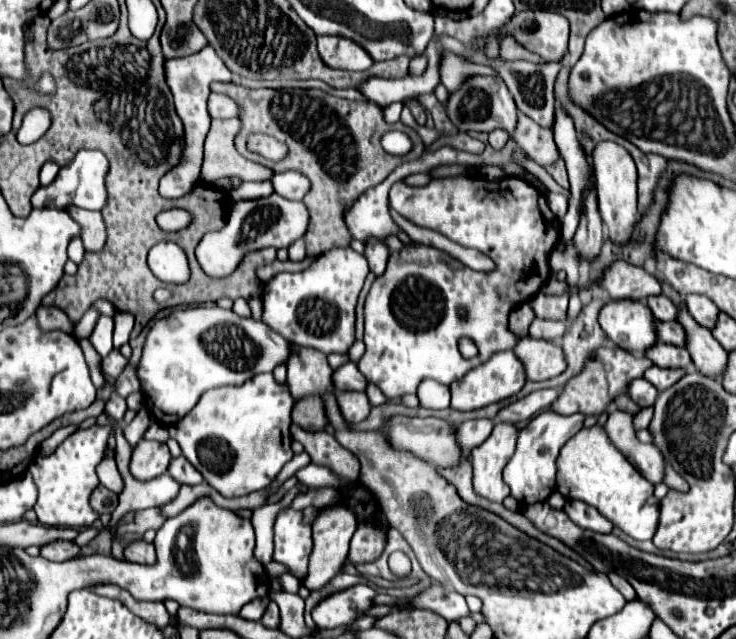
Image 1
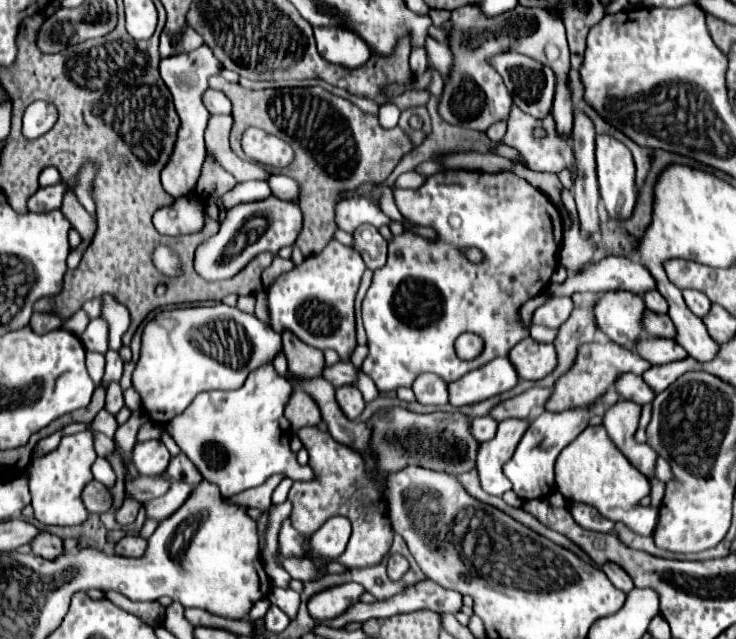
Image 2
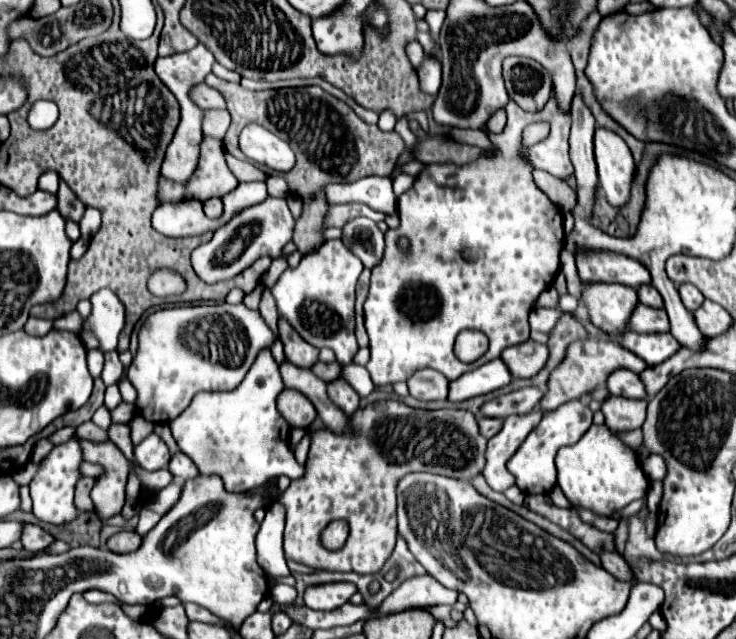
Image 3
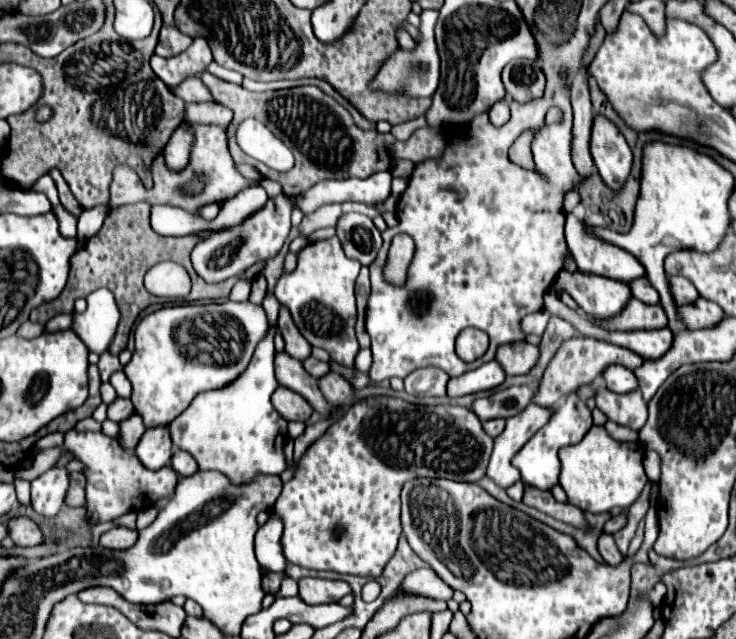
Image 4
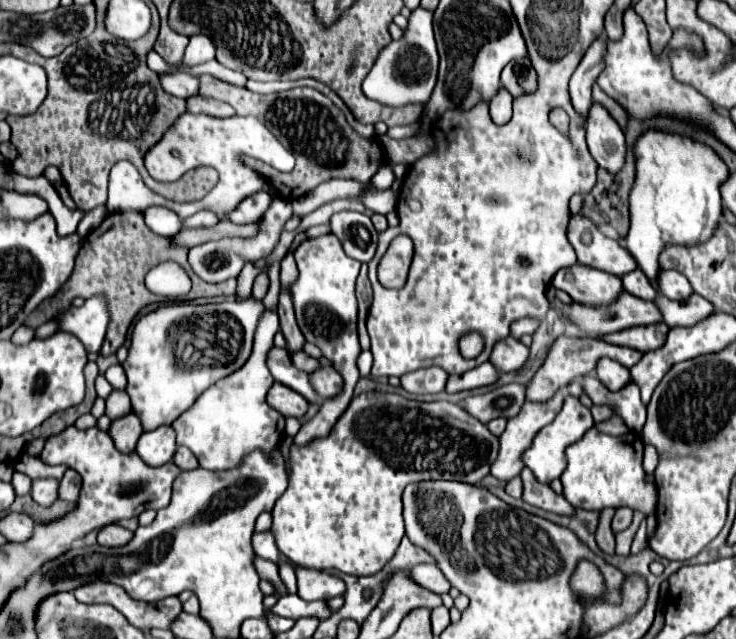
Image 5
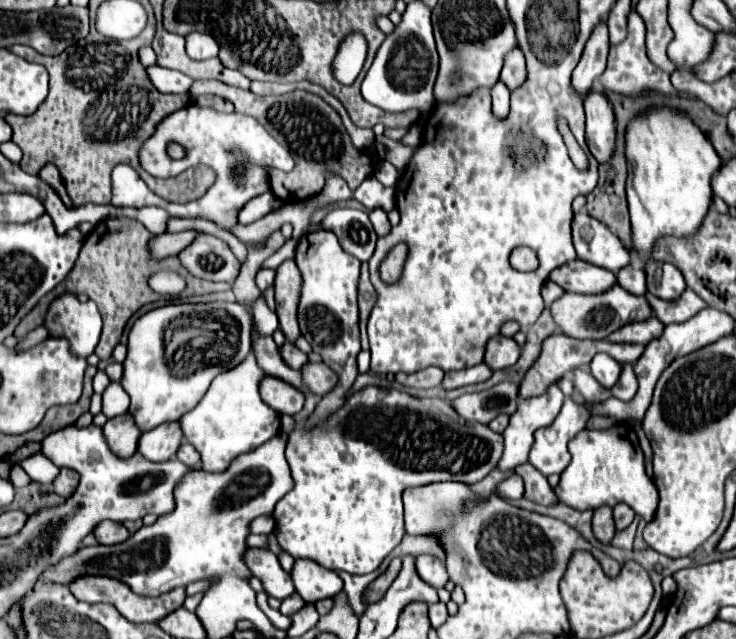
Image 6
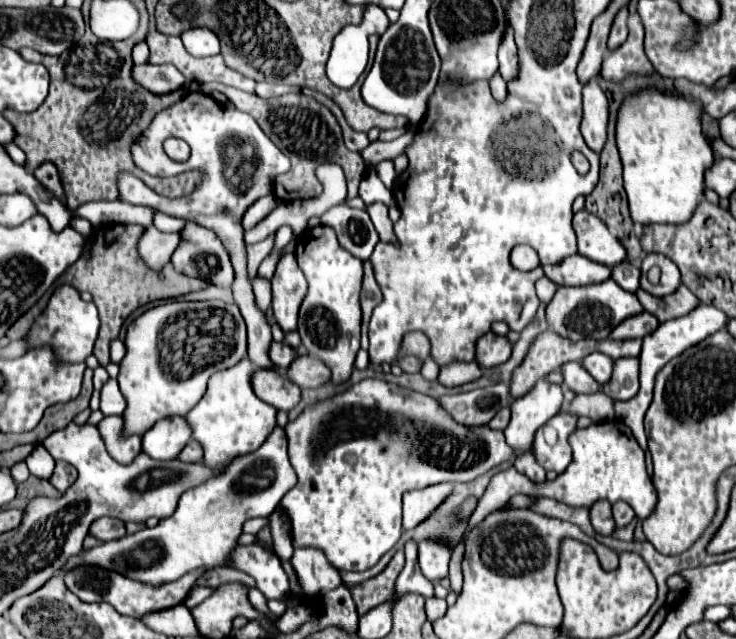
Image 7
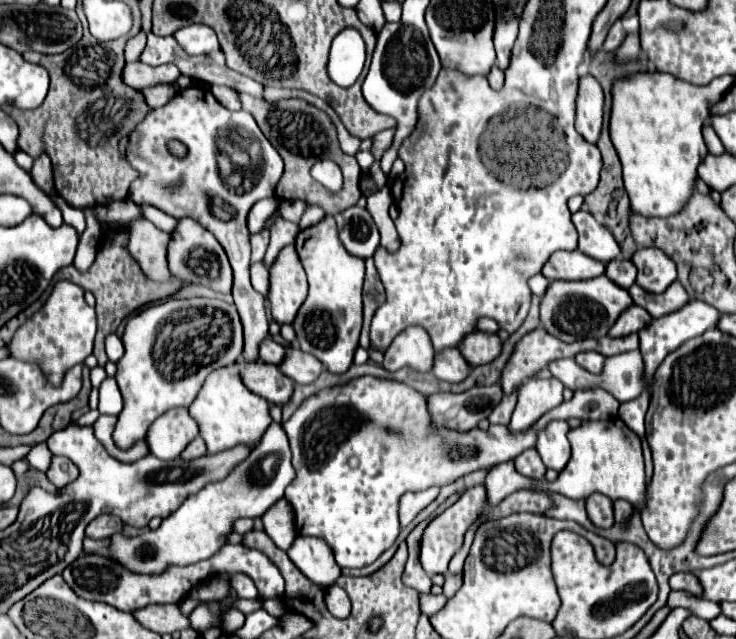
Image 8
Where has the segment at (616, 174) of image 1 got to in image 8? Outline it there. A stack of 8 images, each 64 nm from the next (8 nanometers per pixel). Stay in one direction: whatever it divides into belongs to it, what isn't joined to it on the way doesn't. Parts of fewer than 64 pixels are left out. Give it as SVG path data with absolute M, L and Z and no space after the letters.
M590 74L580 76L576 94L576 130L588 142L594 144L602 128L602 108L604 108L604 94L596 78Z

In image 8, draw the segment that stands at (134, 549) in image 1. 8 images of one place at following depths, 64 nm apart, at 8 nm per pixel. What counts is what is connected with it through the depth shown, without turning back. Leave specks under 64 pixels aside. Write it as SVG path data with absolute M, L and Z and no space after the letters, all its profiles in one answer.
M102 514L102 516L94 518L94 520L86 526L86 536L88 536L88 538L102 540L102 538L110 538L112 534L122 532L122 528L124 528L124 524L120 522L118 516Z

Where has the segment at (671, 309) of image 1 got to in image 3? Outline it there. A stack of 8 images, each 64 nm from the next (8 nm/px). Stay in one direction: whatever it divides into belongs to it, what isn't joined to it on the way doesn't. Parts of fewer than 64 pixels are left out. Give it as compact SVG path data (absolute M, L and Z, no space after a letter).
M642 284L638 288L638 300L646 306L652 306L652 308L662 308L662 296L656 292L654 286L650 284Z

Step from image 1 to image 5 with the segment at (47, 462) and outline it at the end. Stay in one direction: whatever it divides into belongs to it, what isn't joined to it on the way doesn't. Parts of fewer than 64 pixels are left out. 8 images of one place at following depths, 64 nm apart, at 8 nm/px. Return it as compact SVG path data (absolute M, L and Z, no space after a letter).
M48 478L32 482L32 498L42 506L50 506L56 500L56 492L58 492L58 480Z

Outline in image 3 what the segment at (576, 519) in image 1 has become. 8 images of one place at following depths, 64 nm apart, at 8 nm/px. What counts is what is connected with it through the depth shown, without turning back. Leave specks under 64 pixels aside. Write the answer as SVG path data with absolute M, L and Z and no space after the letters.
M580 510L580 516L582 516L582 520L588 520L590 524L594 524L596 528L600 528L600 530L604 530L604 532L614 532L616 528L618 528L618 524L620 524L620 520L618 518L602 518L602 516L594 516L594 512L584 512L584 510Z

